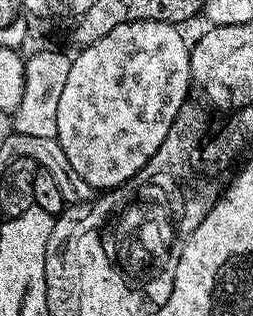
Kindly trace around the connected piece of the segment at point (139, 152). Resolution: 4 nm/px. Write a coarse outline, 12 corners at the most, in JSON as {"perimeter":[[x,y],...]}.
{"perimeter":[[171,22],[80,51],[55,137],[94,191],[132,183],[191,91]]}

